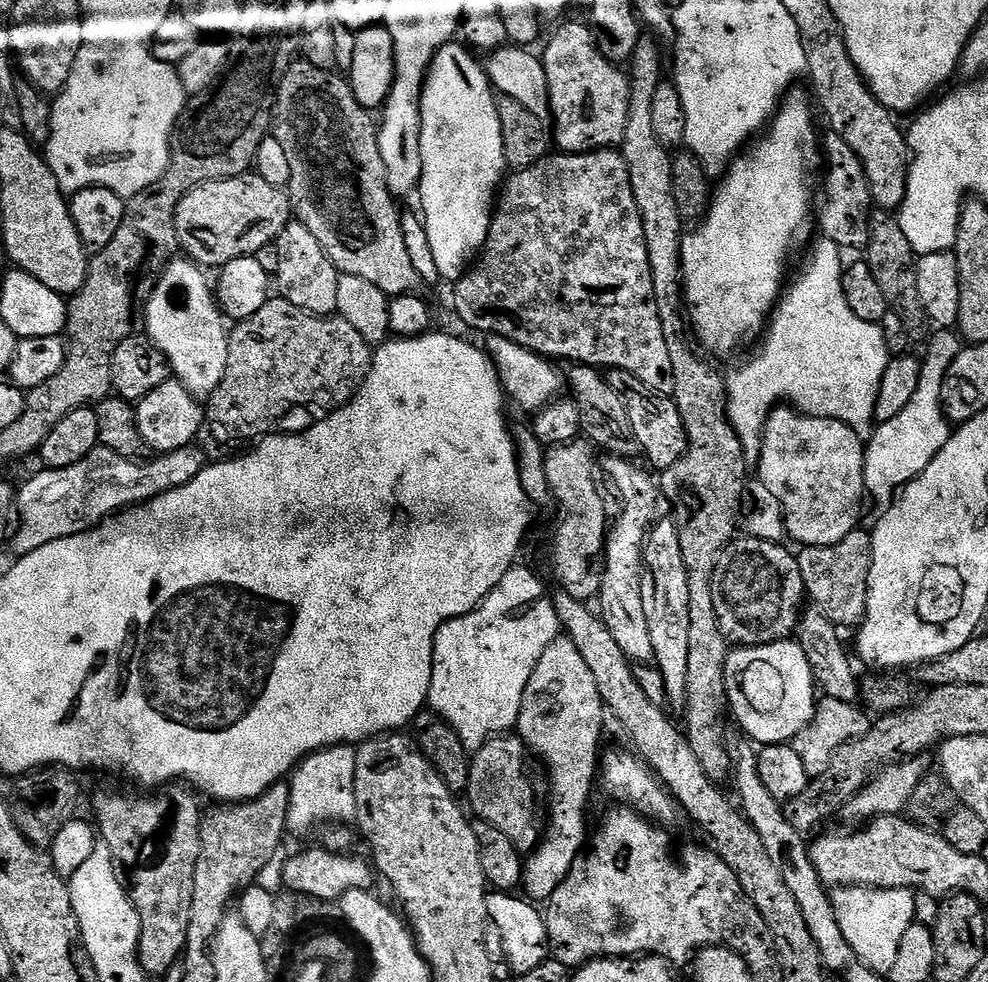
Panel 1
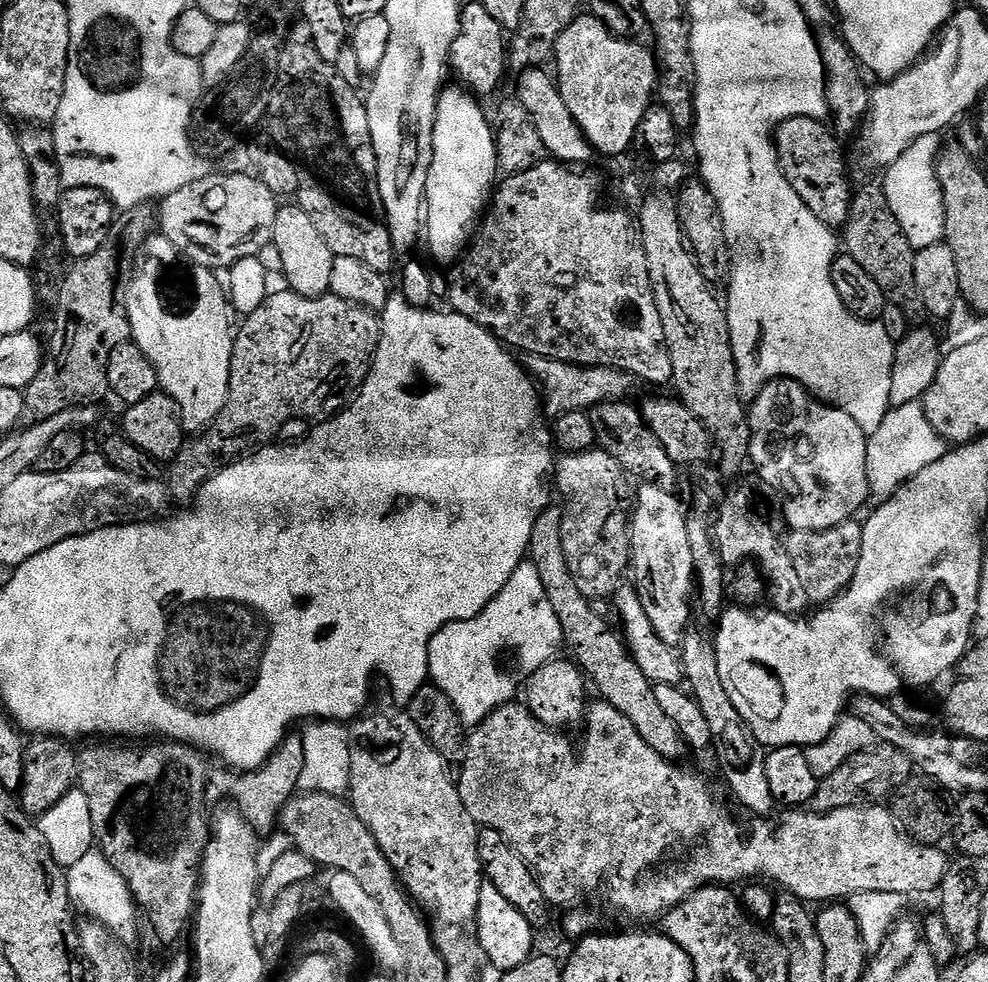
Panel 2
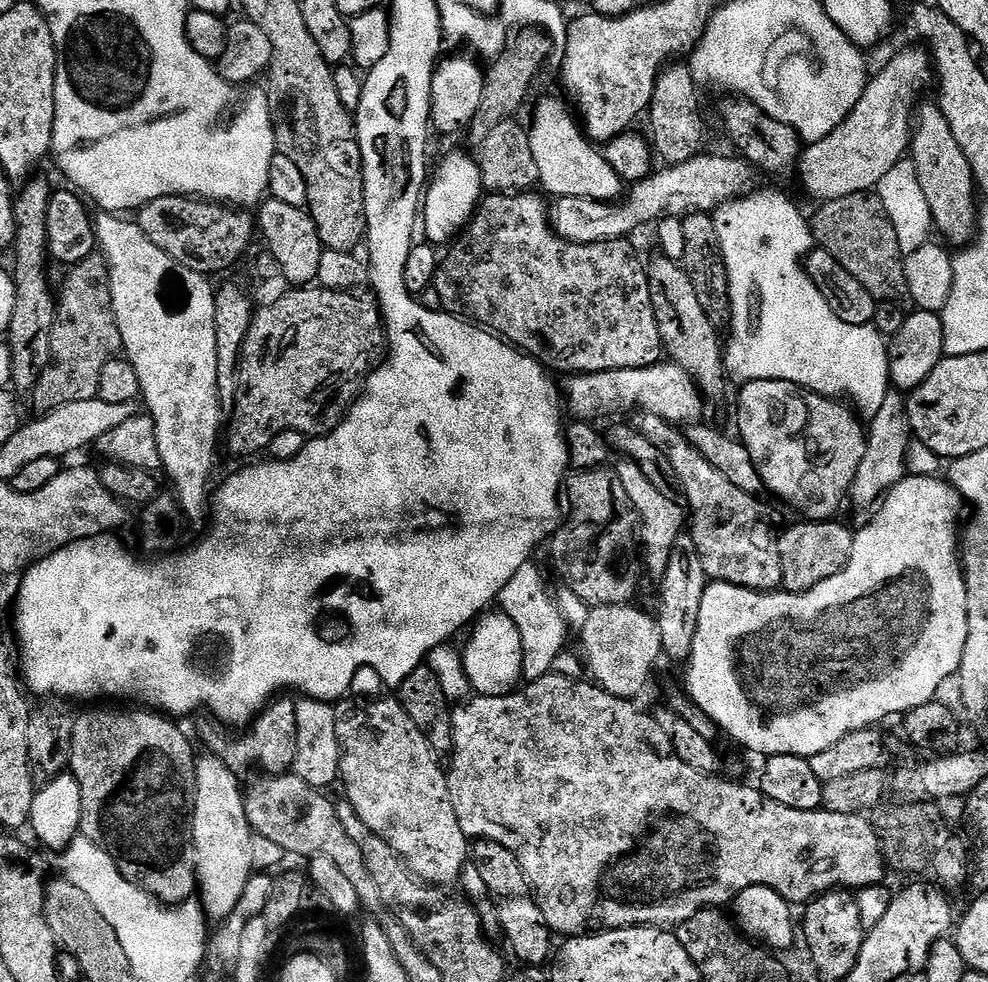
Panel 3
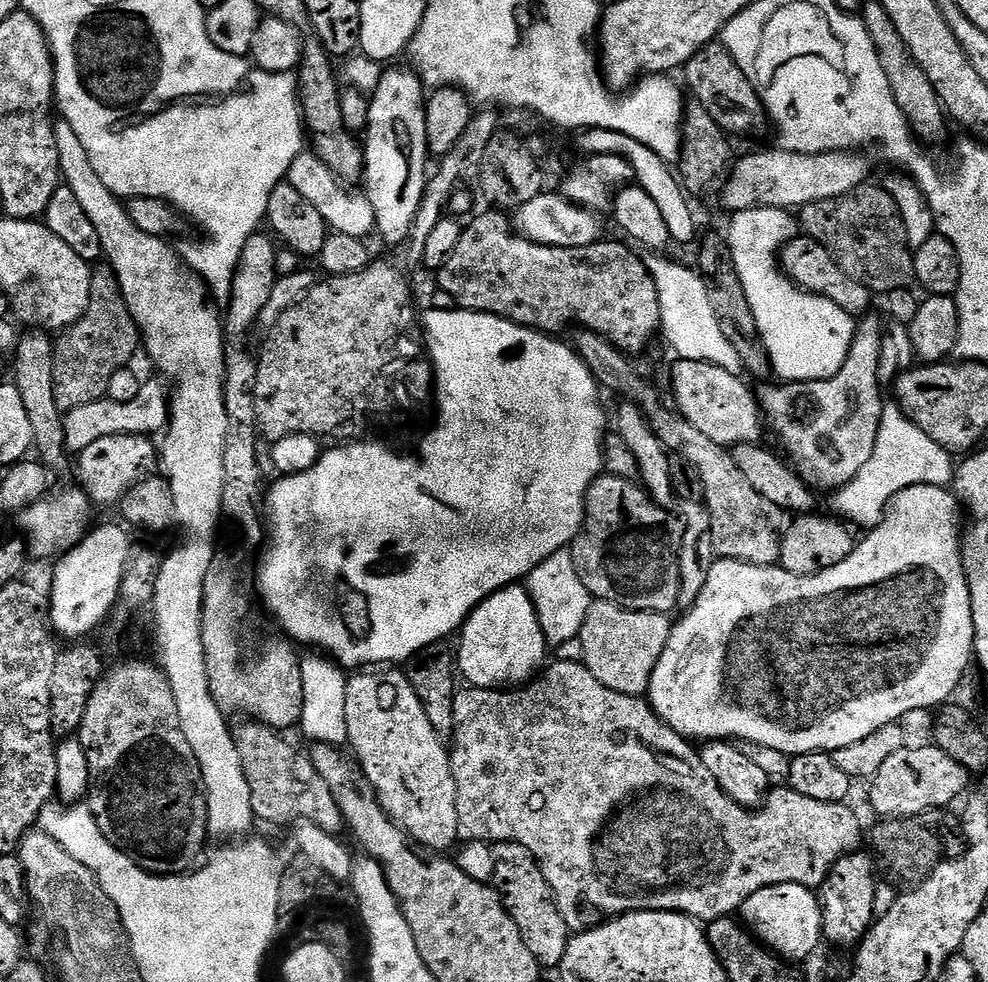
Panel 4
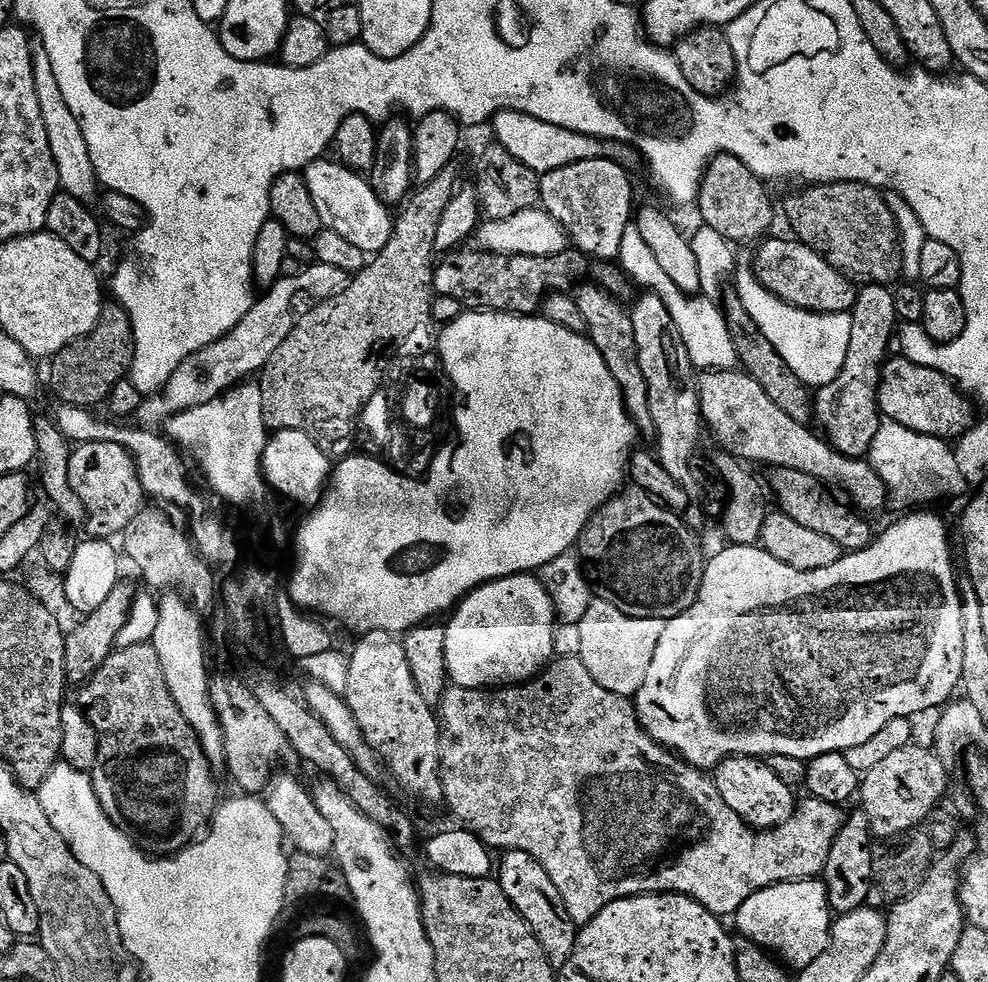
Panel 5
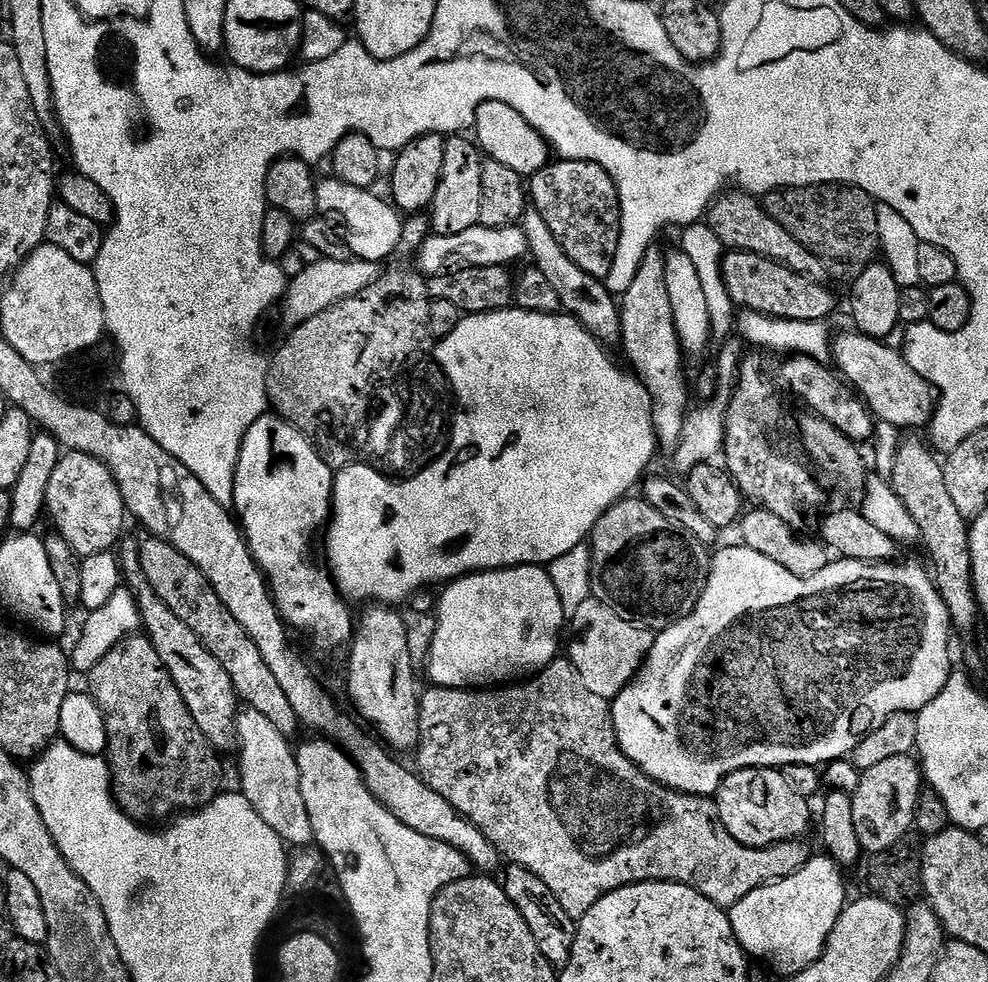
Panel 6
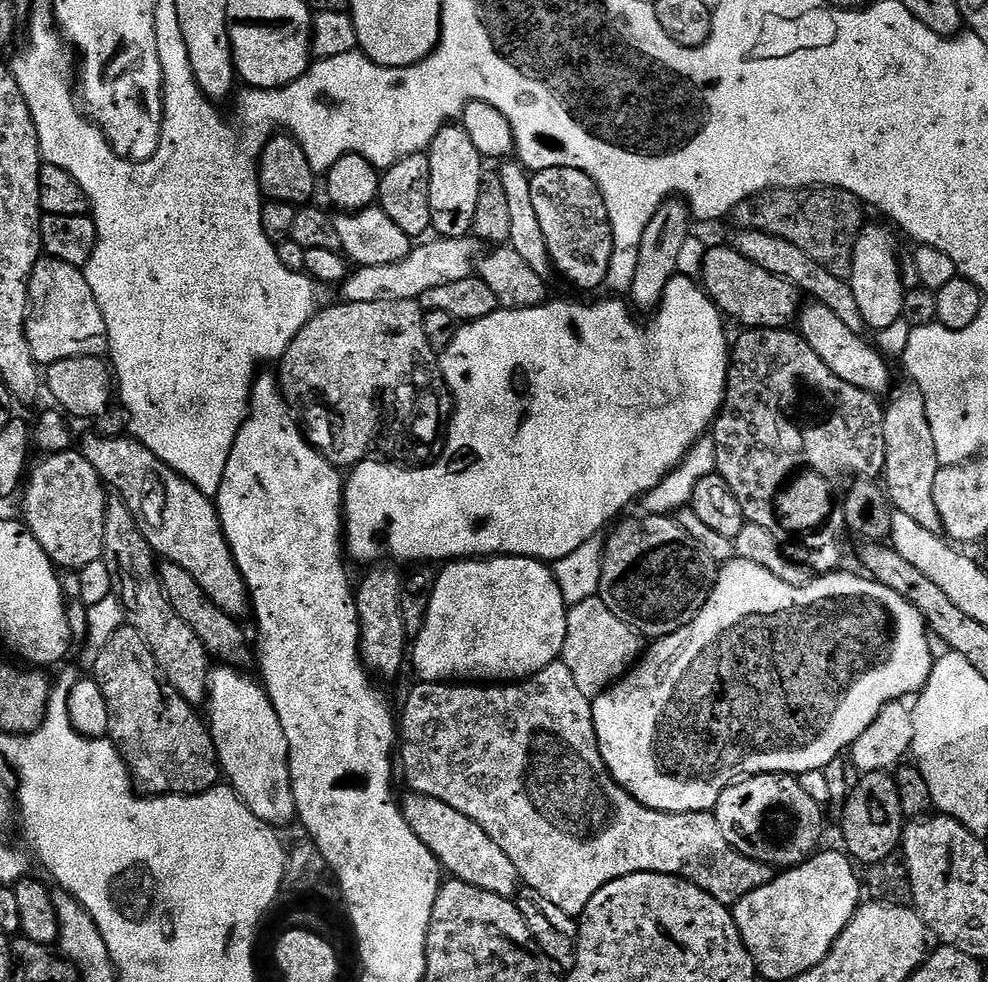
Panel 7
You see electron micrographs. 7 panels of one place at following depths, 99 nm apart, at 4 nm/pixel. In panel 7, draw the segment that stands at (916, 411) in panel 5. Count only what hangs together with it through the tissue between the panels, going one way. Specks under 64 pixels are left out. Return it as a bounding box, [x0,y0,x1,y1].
[798,303,893,398]

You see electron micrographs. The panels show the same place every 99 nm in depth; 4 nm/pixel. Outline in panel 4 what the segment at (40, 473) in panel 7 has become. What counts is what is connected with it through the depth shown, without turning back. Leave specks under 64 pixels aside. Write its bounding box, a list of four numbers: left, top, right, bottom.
[78,434,158,505]

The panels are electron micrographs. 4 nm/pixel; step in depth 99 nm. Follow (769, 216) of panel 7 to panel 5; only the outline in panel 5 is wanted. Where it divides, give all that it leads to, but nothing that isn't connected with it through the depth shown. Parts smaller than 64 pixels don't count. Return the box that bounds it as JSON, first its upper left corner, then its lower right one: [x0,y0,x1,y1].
[782,180,904,286]

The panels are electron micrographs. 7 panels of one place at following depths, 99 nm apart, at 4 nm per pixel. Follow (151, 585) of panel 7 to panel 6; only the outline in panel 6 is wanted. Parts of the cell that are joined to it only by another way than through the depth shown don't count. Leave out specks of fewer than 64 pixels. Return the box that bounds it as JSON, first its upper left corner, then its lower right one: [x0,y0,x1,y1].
[118,539,238,750]

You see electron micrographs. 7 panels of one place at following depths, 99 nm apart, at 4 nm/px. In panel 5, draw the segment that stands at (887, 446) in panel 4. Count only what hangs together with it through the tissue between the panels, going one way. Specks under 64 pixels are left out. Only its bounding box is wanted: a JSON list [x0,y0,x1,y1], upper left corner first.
[867,419,970,512]

